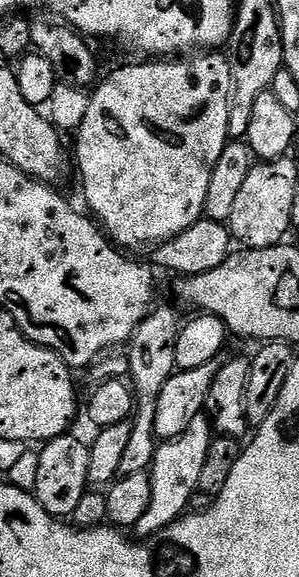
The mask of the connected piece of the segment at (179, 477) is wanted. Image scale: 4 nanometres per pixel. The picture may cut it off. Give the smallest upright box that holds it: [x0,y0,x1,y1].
[136,415,216,537]

